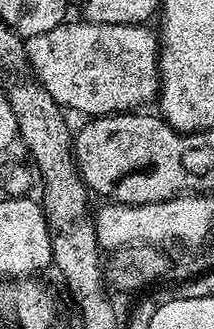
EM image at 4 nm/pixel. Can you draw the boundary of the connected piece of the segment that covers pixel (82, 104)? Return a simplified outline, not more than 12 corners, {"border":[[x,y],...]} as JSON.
{"border":[[67,20],[25,38],[29,72],[87,118],[160,93],[160,37]]}

